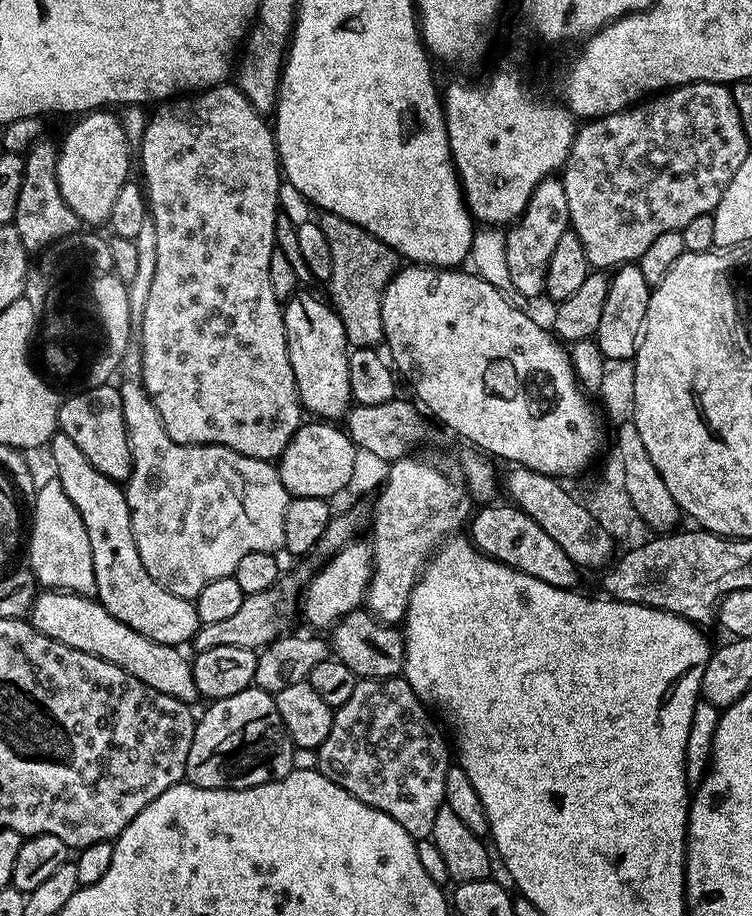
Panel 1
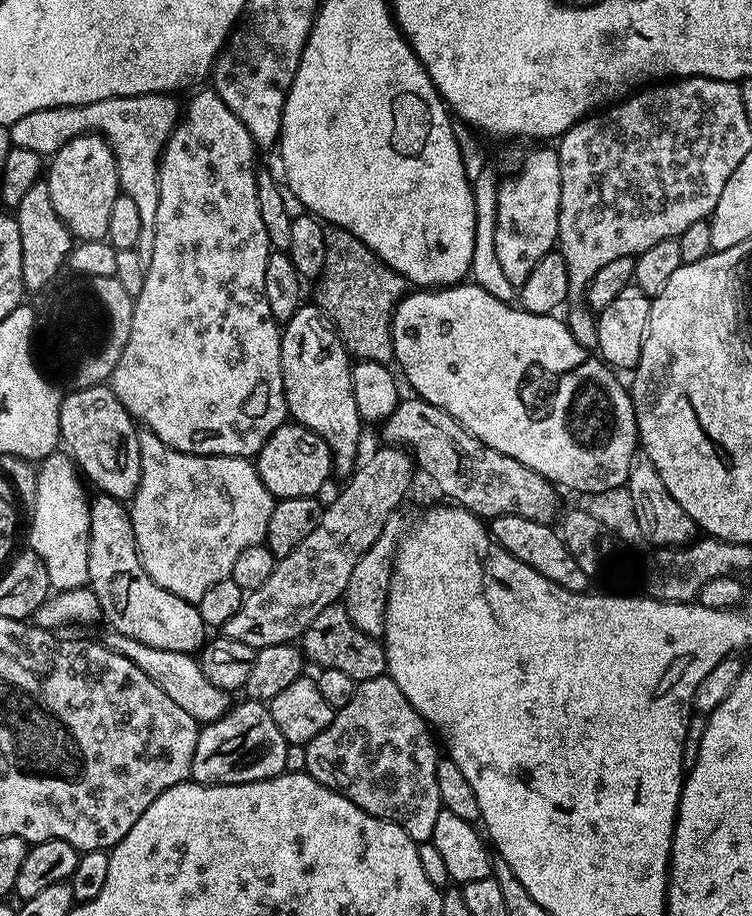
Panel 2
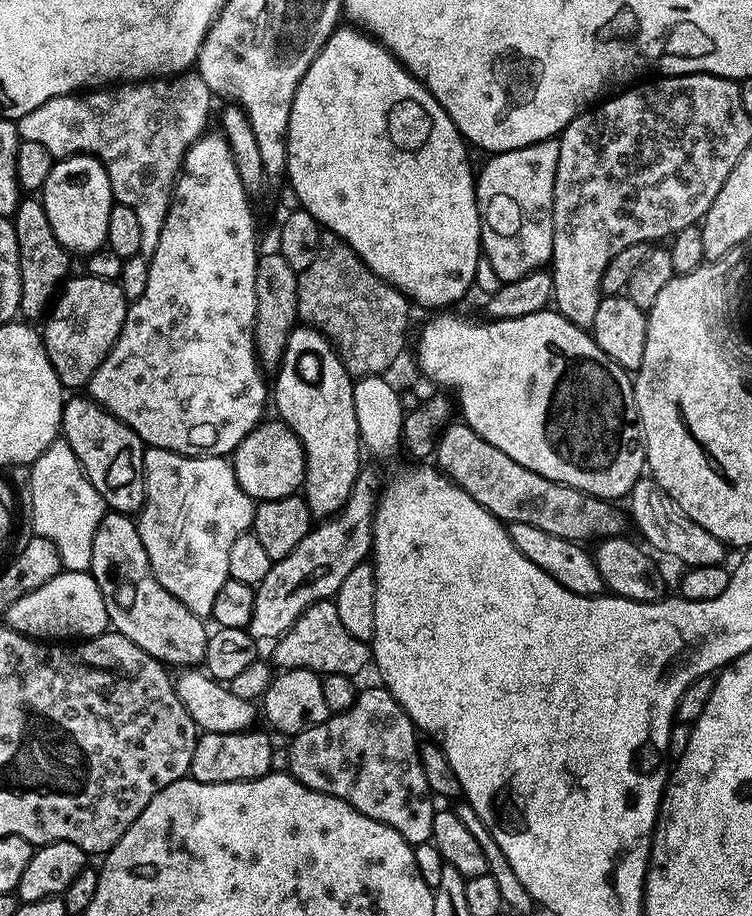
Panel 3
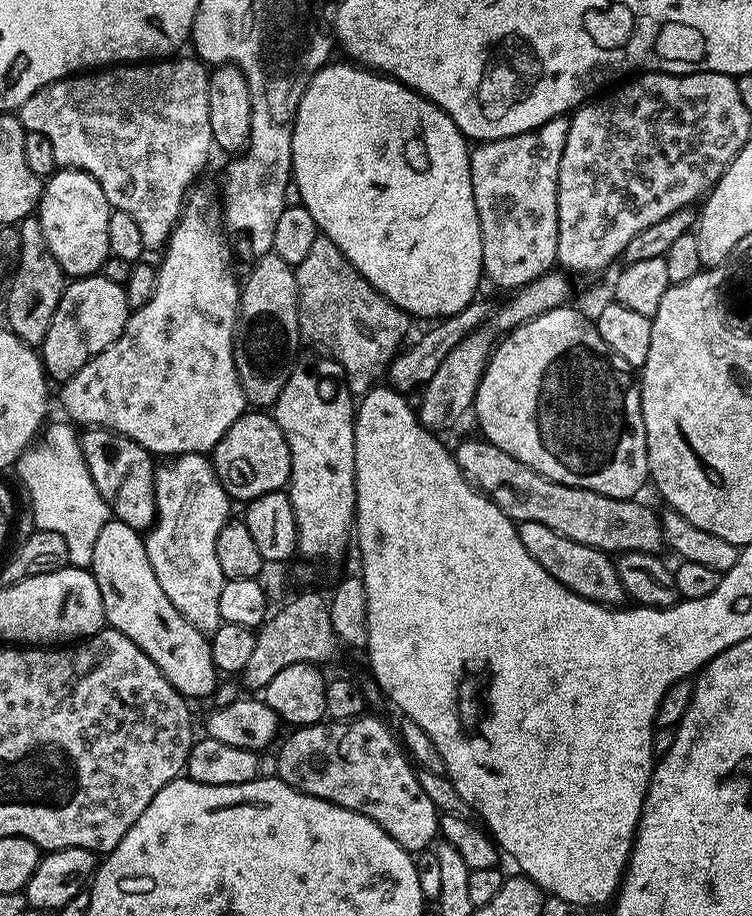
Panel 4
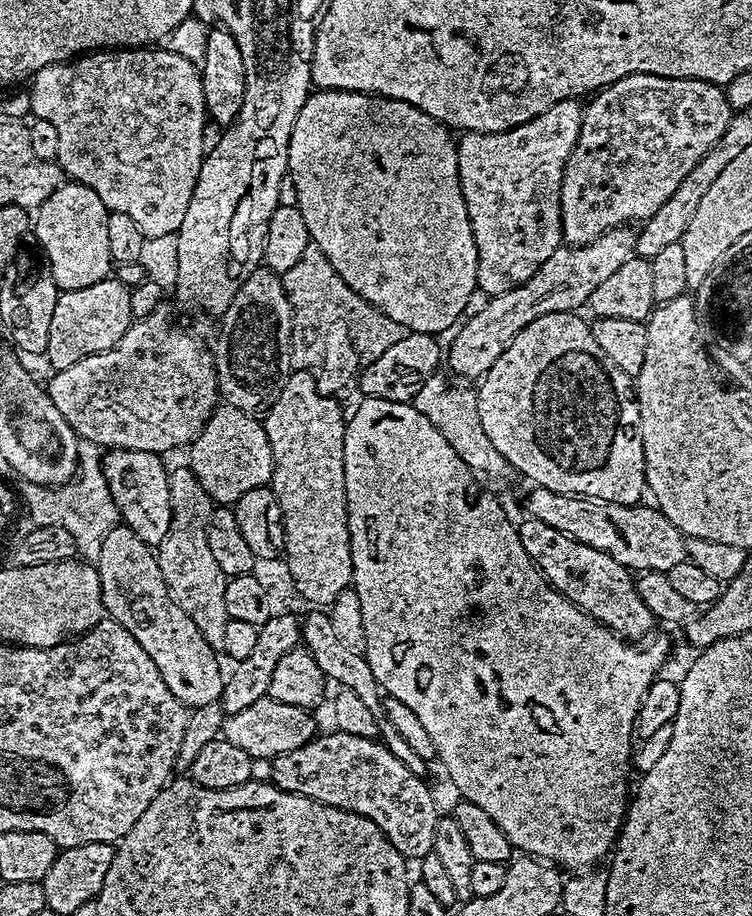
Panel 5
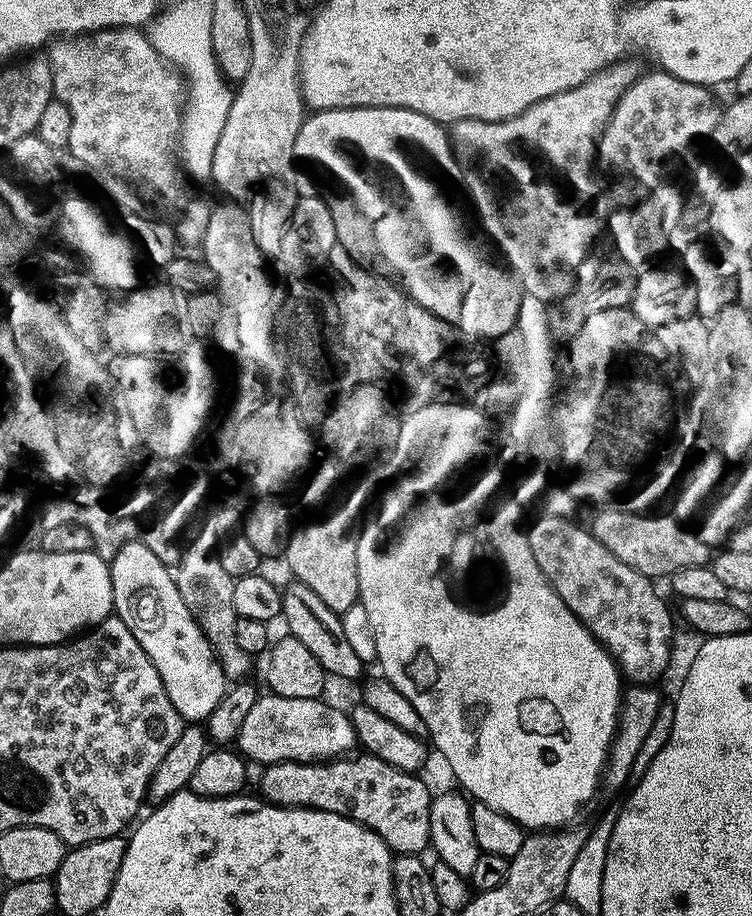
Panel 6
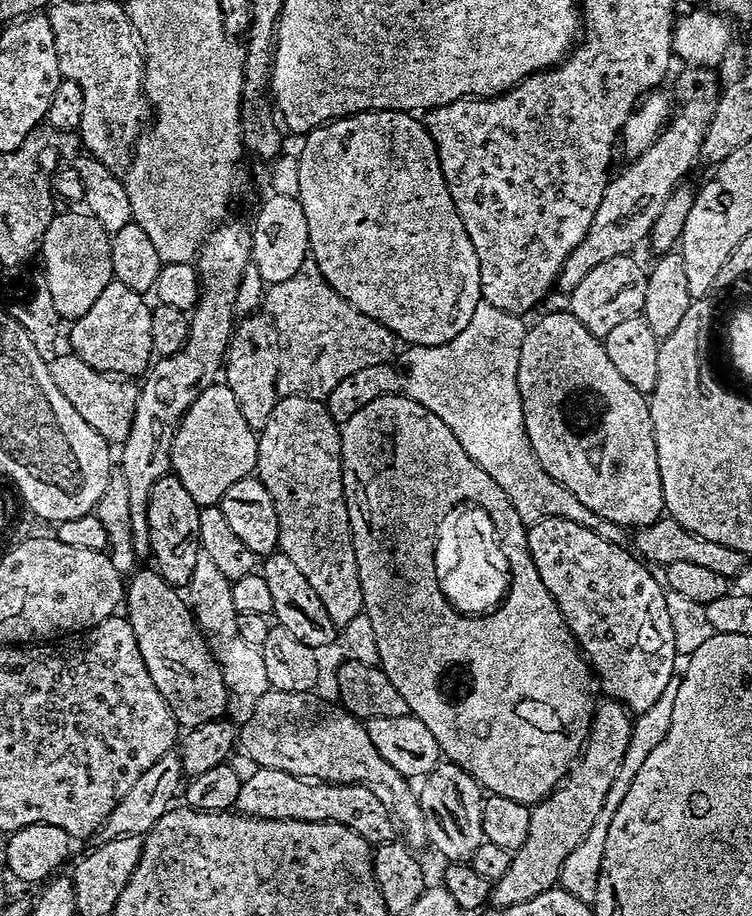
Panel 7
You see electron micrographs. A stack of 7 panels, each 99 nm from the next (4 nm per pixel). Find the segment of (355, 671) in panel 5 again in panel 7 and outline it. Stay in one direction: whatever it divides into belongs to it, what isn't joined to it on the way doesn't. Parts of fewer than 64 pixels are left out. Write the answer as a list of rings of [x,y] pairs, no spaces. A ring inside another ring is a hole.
[[[281,550],[273,552],[263,559],[260,566],[261,576],[266,580],[269,593],[273,597],[271,613],[277,625],[294,635],[300,642],[305,642],[311,648],[320,650],[322,646],[330,645],[338,638],[338,626],[330,618],[321,598],[310,581],[301,573],[300,569],[290,561]]]

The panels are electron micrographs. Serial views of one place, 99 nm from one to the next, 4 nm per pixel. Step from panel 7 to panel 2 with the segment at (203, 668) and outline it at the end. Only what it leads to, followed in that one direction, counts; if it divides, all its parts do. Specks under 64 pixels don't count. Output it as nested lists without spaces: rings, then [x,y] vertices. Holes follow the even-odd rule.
[[[97,495],[89,503],[90,534],[88,535],[88,584],[98,598],[103,619],[112,623],[113,633],[129,636],[146,646],[154,646],[158,650],[178,650],[189,654],[195,653],[205,643],[206,625],[200,617],[197,605],[186,602],[170,590],[162,590],[150,574],[146,574],[143,564],[140,563],[140,551],[136,549],[134,526],[132,525],[131,511],[121,501],[113,496]]]

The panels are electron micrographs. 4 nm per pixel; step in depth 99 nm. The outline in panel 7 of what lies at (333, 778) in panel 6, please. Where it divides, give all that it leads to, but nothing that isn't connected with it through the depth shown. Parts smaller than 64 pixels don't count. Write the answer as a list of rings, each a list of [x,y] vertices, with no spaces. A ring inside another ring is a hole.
[[[261,767],[251,779],[240,782],[235,811],[258,820],[334,822],[354,830],[373,846],[389,843],[398,832],[388,807],[365,784],[326,784],[286,774],[286,770]]]

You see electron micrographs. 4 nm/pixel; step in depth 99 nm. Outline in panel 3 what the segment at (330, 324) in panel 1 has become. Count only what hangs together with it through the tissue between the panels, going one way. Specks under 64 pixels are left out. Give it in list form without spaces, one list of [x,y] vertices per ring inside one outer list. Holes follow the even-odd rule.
[[[297,326],[292,329],[290,338],[286,342],[284,357],[274,379],[276,379],[276,384],[274,380],[274,408],[276,404],[277,410],[275,413],[294,430],[303,444],[304,456],[307,458],[307,474],[303,491],[308,508],[313,517],[327,518],[340,511],[341,506],[347,502],[350,490],[353,489],[362,467],[360,461],[362,445],[352,393],[353,377],[349,376],[340,360],[340,355],[332,347],[332,341],[324,333],[311,326]],[[296,400],[341,400],[344,404],[299,404]]]

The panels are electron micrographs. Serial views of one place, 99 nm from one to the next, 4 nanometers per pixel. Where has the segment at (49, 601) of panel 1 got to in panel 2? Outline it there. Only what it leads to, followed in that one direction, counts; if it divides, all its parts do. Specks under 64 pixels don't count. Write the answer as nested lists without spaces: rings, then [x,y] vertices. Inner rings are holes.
[[[112,634],[109,637],[106,640],[108,647],[118,654],[130,658],[130,662],[134,662],[134,666],[138,666],[138,670],[142,670],[142,674],[146,674],[146,678],[150,678],[150,682],[162,686],[162,690],[166,690],[166,695],[175,704],[182,706],[182,710],[186,710],[186,714],[190,714],[190,718],[194,718],[201,725],[206,725],[228,713],[229,693],[214,686],[214,682],[210,682],[210,678],[206,678],[202,674],[202,666],[195,655],[178,650],[158,650],[154,646],[146,646],[129,636]]]

